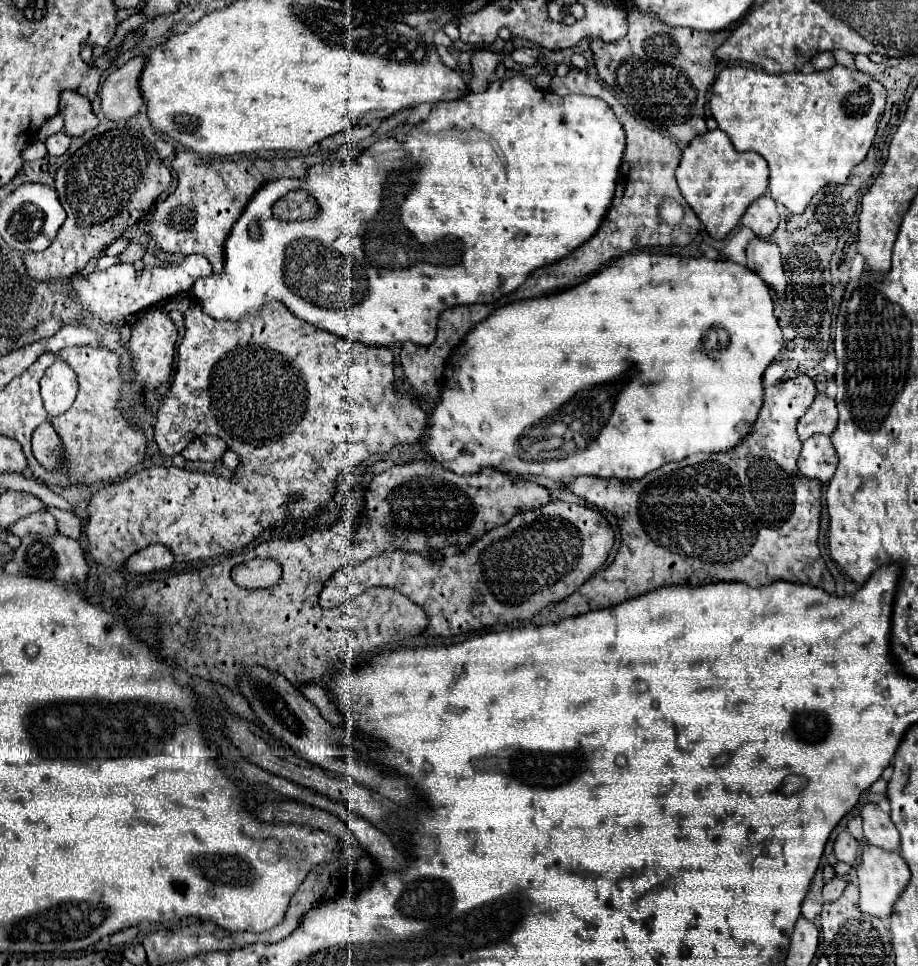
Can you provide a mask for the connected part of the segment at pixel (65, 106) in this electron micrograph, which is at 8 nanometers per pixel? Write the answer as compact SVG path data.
M64 90L62 92L62 96L60 96L60 116L64 118L64 130L66 130L68 136L82 136L84 132L96 128L98 122L100 122L98 116L90 108L90 100L84 98L84 96L80 96L74 90Z

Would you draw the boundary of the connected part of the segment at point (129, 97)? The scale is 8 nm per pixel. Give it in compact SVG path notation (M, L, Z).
M146 56L130 58L122 68L114 70L100 92L102 114L110 120L128 120L138 114L144 98L140 94L140 70L144 70Z

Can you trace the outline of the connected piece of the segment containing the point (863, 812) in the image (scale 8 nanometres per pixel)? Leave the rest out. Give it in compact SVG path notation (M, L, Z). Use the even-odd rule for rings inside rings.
M866 802L860 808L860 816L862 816L862 826L864 826L864 838L870 844L876 844L892 852L900 850L900 836L898 836L896 826L890 820L890 814L882 812L876 804Z

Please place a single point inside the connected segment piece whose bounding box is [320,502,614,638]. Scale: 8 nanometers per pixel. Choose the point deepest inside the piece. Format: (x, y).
(540, 557)

